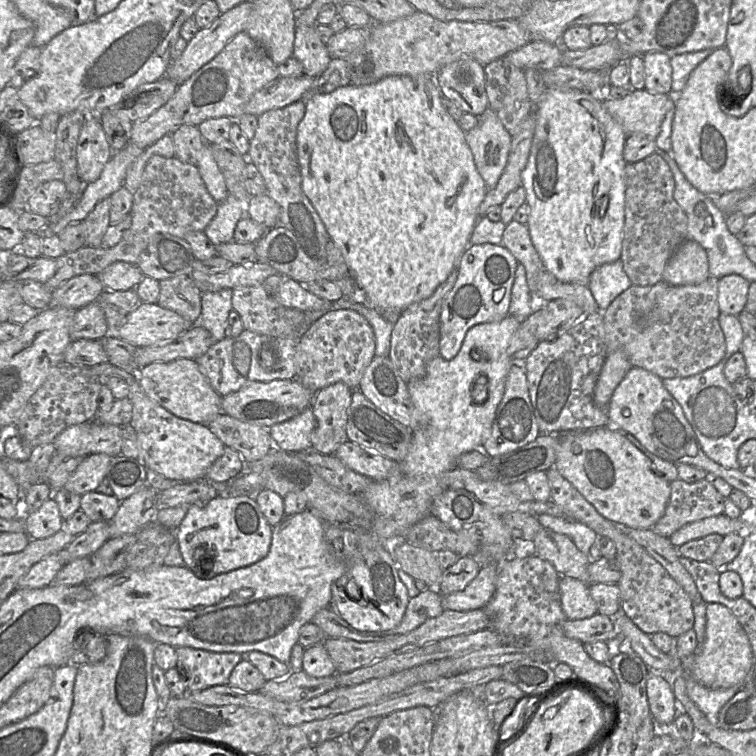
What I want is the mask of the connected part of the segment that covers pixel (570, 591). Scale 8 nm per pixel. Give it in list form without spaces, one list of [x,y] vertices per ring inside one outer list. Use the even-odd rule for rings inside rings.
[[[572,577],[559,580],[561,607],[567,619],[580,620],[598,613],[597,604],[590,595],[589,584]]]

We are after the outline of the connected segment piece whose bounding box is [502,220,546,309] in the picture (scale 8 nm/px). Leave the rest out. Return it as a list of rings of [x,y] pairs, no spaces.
[[[512,220],[506,225],[503,233],[502,245],[511,252],[518,263],[524,266],[527,284],[531,297],[534,300],[534,309],[540,308],[544,302],[537,294],[537,282],[539,274],[546,270],[532,243],[528,227]]]

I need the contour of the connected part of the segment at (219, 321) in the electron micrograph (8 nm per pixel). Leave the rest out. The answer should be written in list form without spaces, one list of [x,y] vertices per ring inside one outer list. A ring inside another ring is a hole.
[[[222,289],[217,292],[204,292],[201,293],[201,314],[198,322],[193,325],[199,325],[208,330],[215,342],[225,338],[225,330],[228,323],[228,317],[232,307],[232,289]]]

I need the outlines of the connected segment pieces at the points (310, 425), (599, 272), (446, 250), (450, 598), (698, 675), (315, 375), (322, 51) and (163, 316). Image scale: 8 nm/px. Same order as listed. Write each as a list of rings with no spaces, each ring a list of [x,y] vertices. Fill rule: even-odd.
[[[308,407],[297,416],[267,429],[277,449],[298,453],[312,450],[311,434],[315,424],[312,407]]]
[[[620,259],[597,267],[591,273],[587,284],[601,311],[605,311],[611,302],[631,285]]]
[[[420,74],[417,76],[408,76],[408,75],[394,75],[388,76],[380,81],[363,86],[354,86],[347,85],[342,86],[334,91],[327,94],[314,94],[307,98],[305,98],[305,115],[303,119],[300,121],[297,127],[296,134],[296,143],[297,143],[297,157],[300,168],[300,173],[302,177],[301,187],[303,193],[310,200],[319,217],[321,218],[326,231],[330,237],[330,239],[334,242],[334,244],[340,249],[344,261],[349,269],[349,276],[354,280],[359,294],[370,304],[372,307],[379,311],[384,311],[388,309],[394,309],[399,311],[404,311],[411,305],[418,303],[422,300],[429,298],[435,290],[441,285],[446,279],[449,277],[451,272],[458,266],[459,260],[462,254],[465,252],[467,247],[470,245],[470,237],[474,230],[476,223],[479,220],[478,216],[478,208],[482,201],[484,200],[488,188],[477,171],[473,154],[467,144],[466,141],[466,133],[460,128],[458,123],[449,115],[447,110],[443,105],[443,96],[439,90],[439,87],[436,83],[435,77],[433,75],[425,75]]]
[[[486,563],[477,576],[461,591],[442,595],[444,610],[470,611],[482,609],[496,590],[498,563]]]
[[[707,603],[705,640],[702,644],[698,643],[692,655],[680,659],[686,676],[710,689],[741,689],[755,662],[749,638],[743,627],[735,615],[720,603]]]
[[[350,309],[328,310],[301,332],[295,354],[296,379],[315,395],[337,382],[356,390],[374,356],[375,335],[366,318]]]
[[[297,24],[295,28],[293,56],[303,65],[304,74],[313,78],[319,77],[331,60],[316,27],[301,24]]]
[[[140,302],[138,306],[127,315],[125,323],[119,328],[119,330],[117,330],[117,332],[114,334],[109,335],[117,336],[134,345],[135,347],[148,347],[170,342],[188,330],[191,326],[192,325],[189,322],[172,310],[163,308],[157,303]]]

